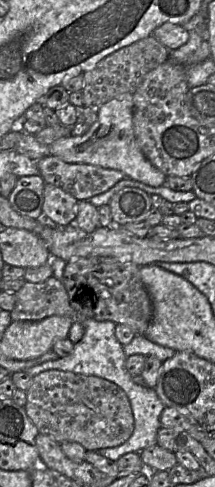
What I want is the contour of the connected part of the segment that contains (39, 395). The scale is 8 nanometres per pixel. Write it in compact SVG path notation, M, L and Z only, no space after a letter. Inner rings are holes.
M49 370L32 378L28 390L25 410L39 433L49 435L57 442L76 442L87 451L116 447L126 442L134 431L134 416L127 394L115 383L104 378Z

